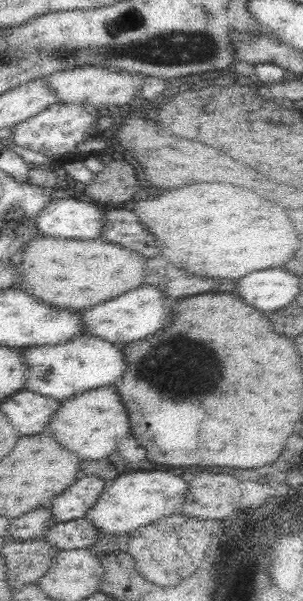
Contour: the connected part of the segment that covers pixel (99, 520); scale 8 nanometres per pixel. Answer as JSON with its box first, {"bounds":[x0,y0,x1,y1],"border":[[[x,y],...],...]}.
{"bounds":[85,471,186,535],"border":[[[132,471],[116,477],[110,485],[104,487],[104,493],[100,493],[100,499],[96,505],[86,513],[85,518],[96,527],[100,533],[116,533],[122,535],[122,531],[134,531],[142,525],[148,525],[160,517],[168,517],[176,511],[178,505],[182,505],[186,495],[186,483],[166,471]]]}

